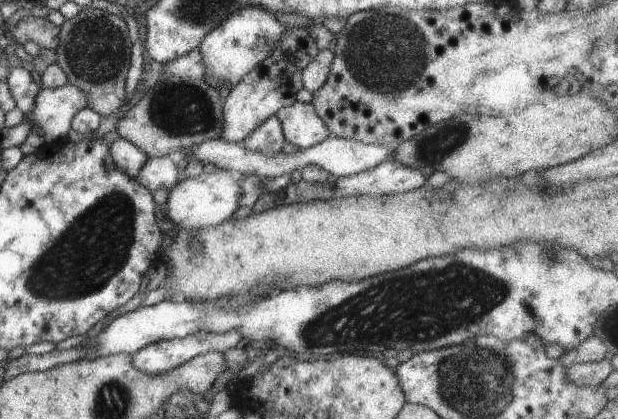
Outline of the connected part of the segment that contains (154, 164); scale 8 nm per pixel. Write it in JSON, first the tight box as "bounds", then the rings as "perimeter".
{"bounds":[136,156,178,192],"perimeter":[[[167,156],[148,158],[140,167],[136,181],[148,189],[164,189],[168,192],[178,183],[178,167]]]}

